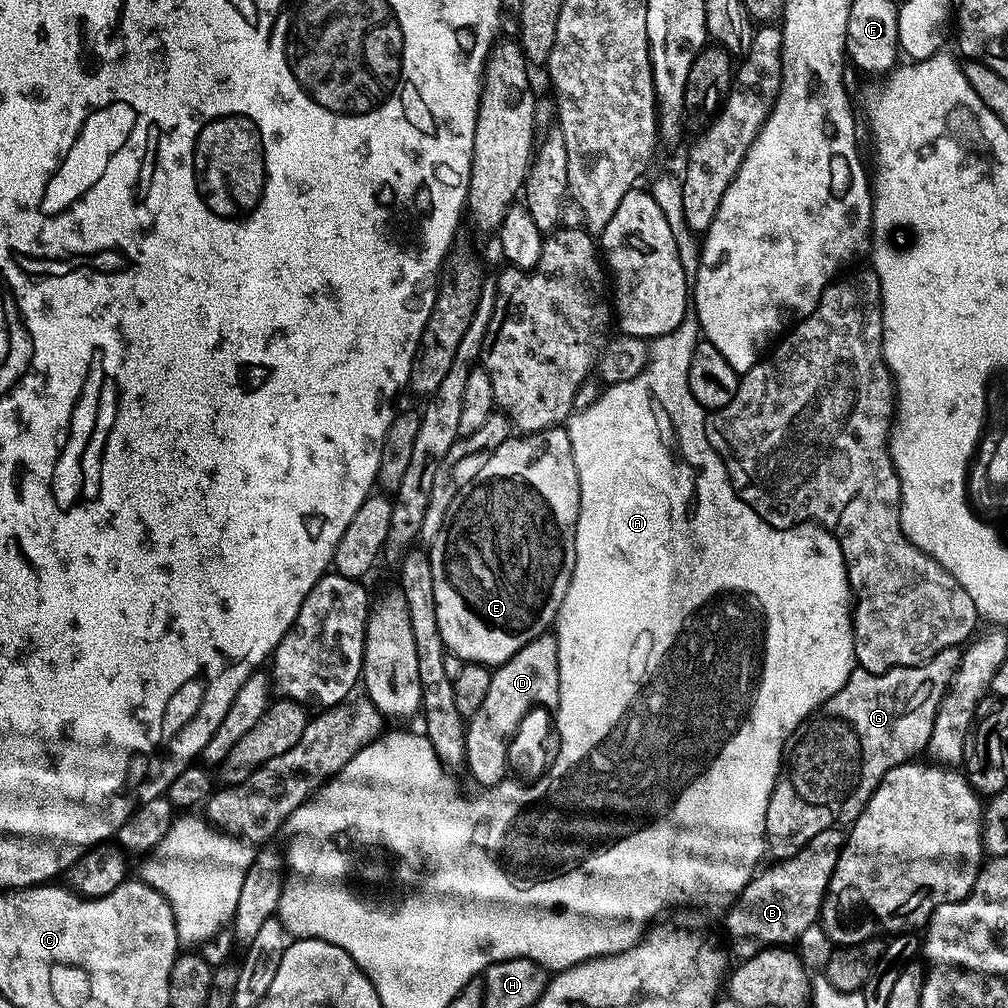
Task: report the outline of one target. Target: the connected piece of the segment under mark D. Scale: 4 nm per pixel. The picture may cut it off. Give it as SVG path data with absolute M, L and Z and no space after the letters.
M552 634L539 636L530 641L518 654L499 665L490 678L490 691L482 706L466 724L466 769L484 788L501 784L509 775L508 751L511 740L532 708L555 710L560 707L560 662L556 637Z

